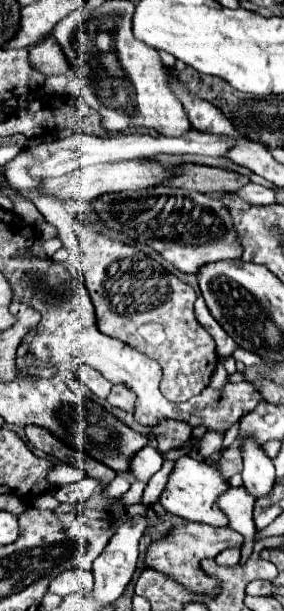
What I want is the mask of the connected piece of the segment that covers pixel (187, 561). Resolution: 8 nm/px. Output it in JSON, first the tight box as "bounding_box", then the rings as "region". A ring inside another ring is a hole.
{"bounding_box":[141,523,243,595],"region":[[[183,523],[183,525],[175,525],[165,537],[155,539],[149,545],[141,567],[143,569],[155,569],[161,575],[167,575],[169,579],[177,581],[189,593],[217,595],[221,588],[220,582],[201,570],[200,561],[205,557],[217,557],[223,549],[239,547],[239,545],[243,545],[243,537],[241,537],[241,533],[233,531],[231,527],[211,527],[211,525],[201,525],[201,523]]]}

